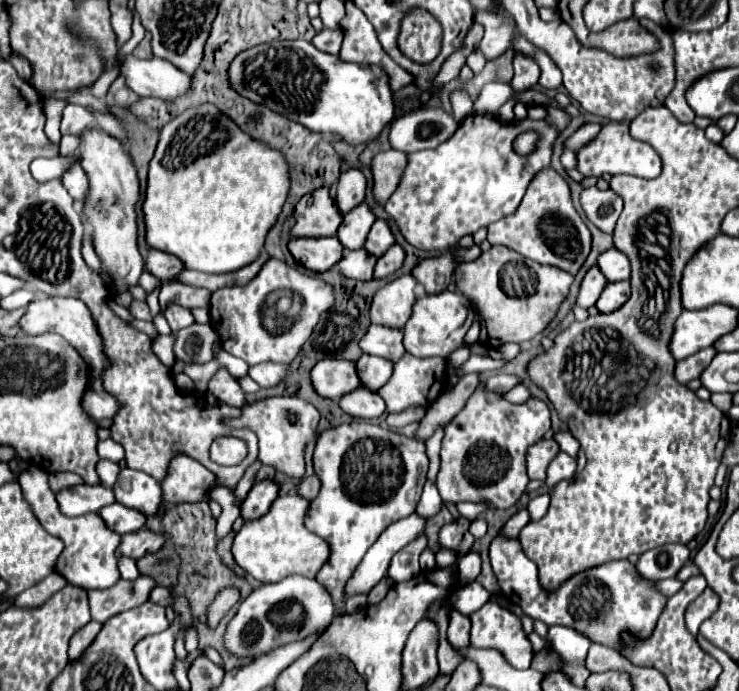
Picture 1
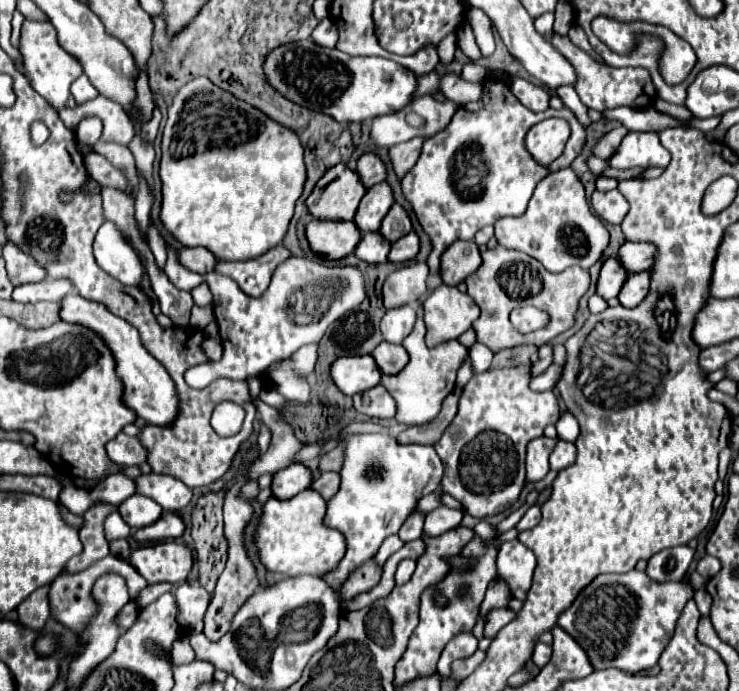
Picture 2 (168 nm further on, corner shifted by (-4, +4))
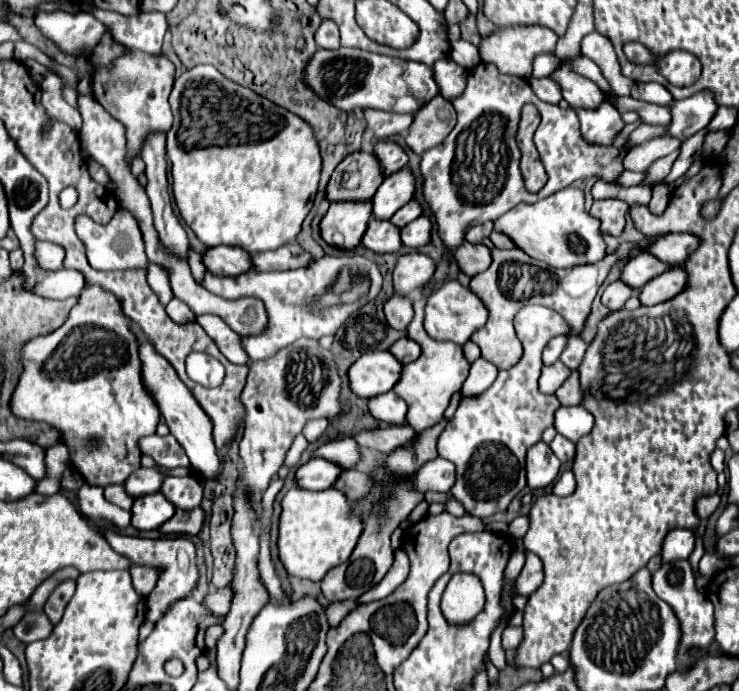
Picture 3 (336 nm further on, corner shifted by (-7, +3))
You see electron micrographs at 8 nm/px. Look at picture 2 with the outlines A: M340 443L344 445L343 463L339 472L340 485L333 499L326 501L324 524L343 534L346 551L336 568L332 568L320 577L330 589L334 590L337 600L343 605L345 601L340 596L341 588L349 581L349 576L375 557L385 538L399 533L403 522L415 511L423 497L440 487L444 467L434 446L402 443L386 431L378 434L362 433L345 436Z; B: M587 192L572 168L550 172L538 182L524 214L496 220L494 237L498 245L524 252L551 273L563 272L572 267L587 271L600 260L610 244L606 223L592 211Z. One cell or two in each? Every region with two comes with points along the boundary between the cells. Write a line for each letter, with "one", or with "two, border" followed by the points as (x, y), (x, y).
A: one
B: one

